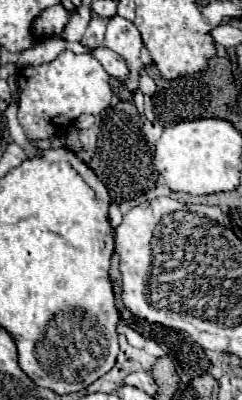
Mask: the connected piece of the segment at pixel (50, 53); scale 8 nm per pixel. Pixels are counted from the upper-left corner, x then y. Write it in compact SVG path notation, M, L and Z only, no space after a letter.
M62 36L50 38L50 40L42 40L38 46L34 46L34 50L24 50L20 54L18 66L40 66L46 62L52 62L58 54L62 54L64 50L72 50L74 54L84 54L84 52L92 52L92 48L84 46L82 42L68 42Z

